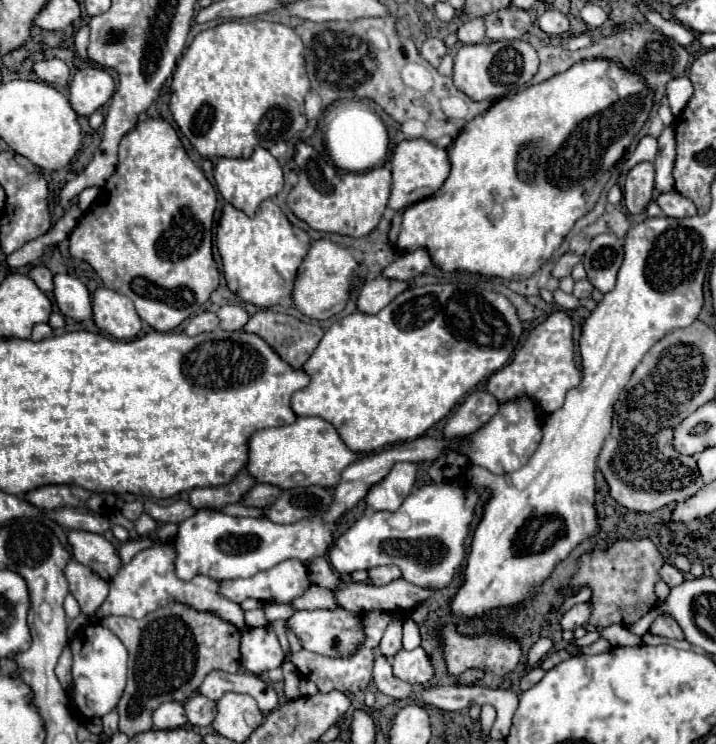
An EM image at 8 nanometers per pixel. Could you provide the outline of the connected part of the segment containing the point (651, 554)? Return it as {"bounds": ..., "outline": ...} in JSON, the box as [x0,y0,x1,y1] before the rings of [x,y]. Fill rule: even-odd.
{"bounds":[562,539,664,629],"outline":[[[618,539],[608,549],[592,549],[580,557],[580,565],[572,575],[568,587],[562,593],[568,593],[576,587],[588,587],[592,597],[588,601],[592,615],[590,625],[604,629],[612,623],[632,625],[640,617],[644,617],[656,603],[654,585],[660,581],[660,567],[664,565],[664,557],[658,547],[650,539]]]}

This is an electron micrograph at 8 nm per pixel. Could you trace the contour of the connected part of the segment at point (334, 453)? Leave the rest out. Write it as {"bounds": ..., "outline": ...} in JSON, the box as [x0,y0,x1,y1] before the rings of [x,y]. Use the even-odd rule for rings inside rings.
{"bounds":[246,417,360,489],"outline":[[[298,417],[296,423],[262,429],[250,437],[250,461],[246,469],[258,483],[270,483],[282,489],[292,489],[296,485],[320,485],[334,489],[340,483],[342,471],[354,463],[360,453],[352,451],[332,423],[322,417]]]}

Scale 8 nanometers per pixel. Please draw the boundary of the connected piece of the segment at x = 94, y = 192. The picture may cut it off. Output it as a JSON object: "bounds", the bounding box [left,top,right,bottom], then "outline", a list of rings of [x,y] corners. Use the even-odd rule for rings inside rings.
{"bounds":[78,187,100,211],"outline":[[[88,187],[88,189],[84,189],[84,191],[78,195],[78,205],[80,205],[80,209],[82,209],[82,211],[88,211],[88,209],[92,207],[94,199],[98,197],[98,193],[100,193],[100,187]]]}

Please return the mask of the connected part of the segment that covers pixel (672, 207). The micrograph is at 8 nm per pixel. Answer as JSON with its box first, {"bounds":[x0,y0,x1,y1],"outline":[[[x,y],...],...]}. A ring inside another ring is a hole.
{"bounds":[658,191,696,219],"outline":[[[668,191],[668,193],[660,195],[658,203],[664,209],[664,215],[668,215],[668,217],[682,219],[682,217],[696,215],[696,205],[690,199],[686,199],[684,195],[680,195],[678,191]]]}

